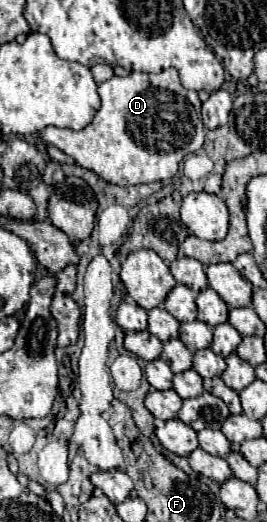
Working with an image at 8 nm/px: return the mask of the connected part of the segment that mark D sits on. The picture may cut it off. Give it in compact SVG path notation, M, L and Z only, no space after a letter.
M169 67L157 75L153 73L129 73L127 77L113 77L97 87L101 97L101 107L97 109L93 121L81 129L57 129L45 127L39 137L43 145L53 145L61 149L65 155L73 157L77 165L95 171L99 177L113 185L141 185L141 183L155 183L167 181L175 177L179 163L185 155L199 151L205 139L205 125L201 121L201 101L197 91L189 91L181 85L179 73Z

